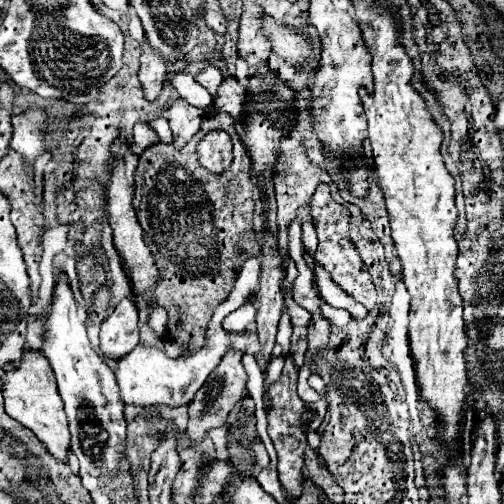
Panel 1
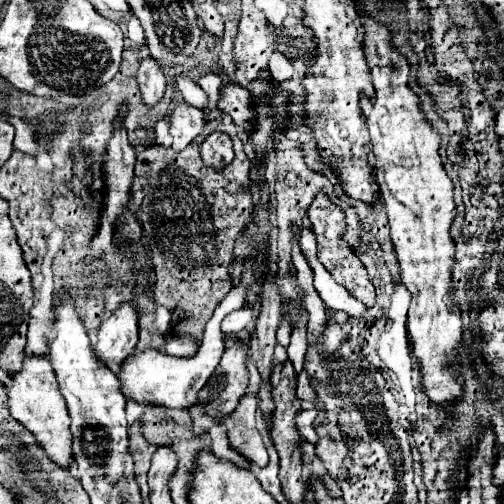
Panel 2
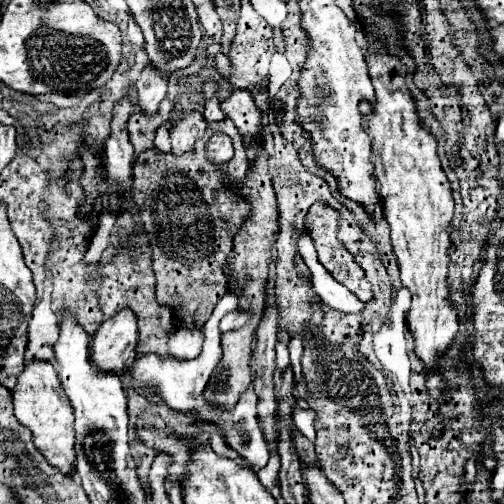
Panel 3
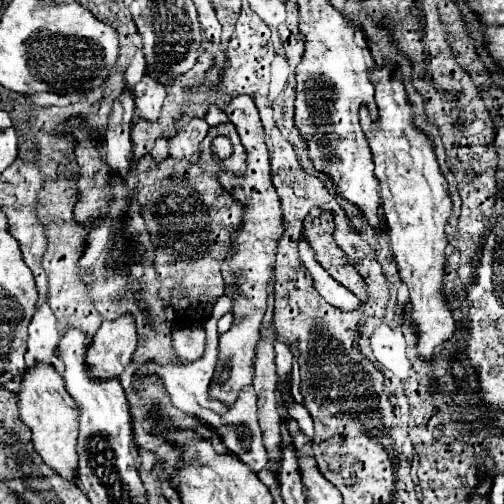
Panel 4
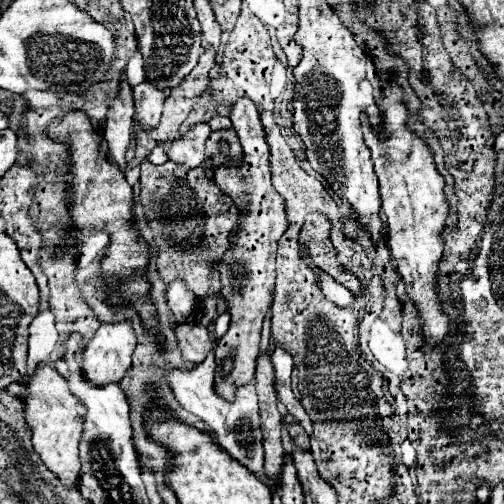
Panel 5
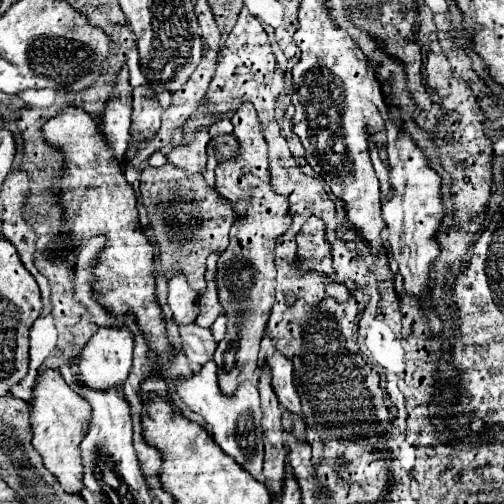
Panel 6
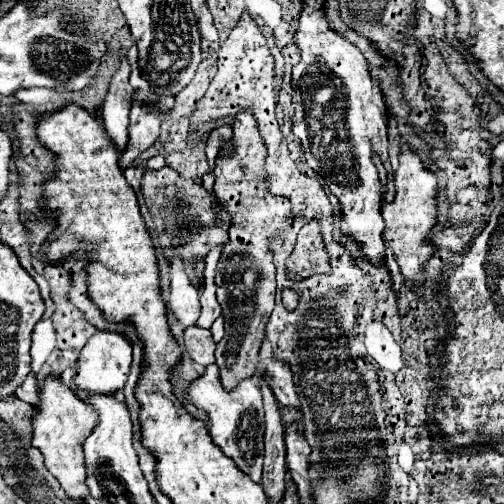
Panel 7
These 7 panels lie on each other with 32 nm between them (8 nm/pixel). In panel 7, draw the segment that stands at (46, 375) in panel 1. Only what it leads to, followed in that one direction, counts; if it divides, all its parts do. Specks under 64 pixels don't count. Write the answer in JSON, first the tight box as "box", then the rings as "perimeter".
{"box":[32,376,96,502],"perimeter":[[[48,376],[40,386],[40,406],[36,408],[36,418],[32,420],[34,436],[32,446],[38,448],[46,460],[46,468],[58,478],[62,490],[78,502],[84,502],[90,494],[88,486],[84,484],[86,474],[86,460],[84,460],[84,440],[96,428],[96,412],[90,404],[82,402],[64,382],[56,376]]]}

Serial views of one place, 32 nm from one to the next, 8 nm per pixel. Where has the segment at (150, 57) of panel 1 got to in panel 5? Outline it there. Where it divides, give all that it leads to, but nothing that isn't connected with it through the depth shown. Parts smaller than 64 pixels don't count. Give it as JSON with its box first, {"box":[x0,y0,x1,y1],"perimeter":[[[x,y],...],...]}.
{"box":[134,82,164,128],"perimeter":[[[150,82],[134,86],[134,124],[142,128],[156,128],[162,114],[164,92]]]}

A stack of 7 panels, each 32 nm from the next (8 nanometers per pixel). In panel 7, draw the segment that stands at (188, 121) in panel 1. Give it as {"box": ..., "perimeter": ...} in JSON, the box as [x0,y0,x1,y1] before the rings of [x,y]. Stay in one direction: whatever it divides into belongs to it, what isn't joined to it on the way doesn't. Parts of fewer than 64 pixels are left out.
{"box":[166,140,210,180],"perimeter":[[[198,140],[186,152],[172,152],[166,156],[166,164],[170,168],[174,168],[186,180],[202,178],[204,174],[210,172],[208,162],[206,162],[206,154],[204,154],[204,146],[206,146],[206,140]]]}

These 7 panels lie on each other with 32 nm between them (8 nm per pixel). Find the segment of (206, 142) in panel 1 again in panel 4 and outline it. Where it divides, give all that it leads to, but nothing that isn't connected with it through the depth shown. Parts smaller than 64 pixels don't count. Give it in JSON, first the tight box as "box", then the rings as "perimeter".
{"box":[214,138,232,158],"perimeter":[[[216,138],[216,140],[214,140],[214,156],[218,156],[218,158],[228,158],[230,152],[232,152],[232,148],[230,148],[228,138]]]}

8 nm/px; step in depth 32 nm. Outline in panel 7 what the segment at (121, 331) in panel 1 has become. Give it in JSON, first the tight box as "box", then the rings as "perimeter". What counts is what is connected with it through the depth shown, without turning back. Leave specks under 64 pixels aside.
{"box":[74,332,132,402],"perimeter":[[[96,332],[88,344],[82,348],[78,364],[76,364],[76,374],[74,374],[74,392],[80,400],[90,402],[94,394],[116,394],[118,390],[124,388],[128,372],[130,372],[130,362],[132,362],[132,346],[130,342],[116,334],[116,332]]]}

